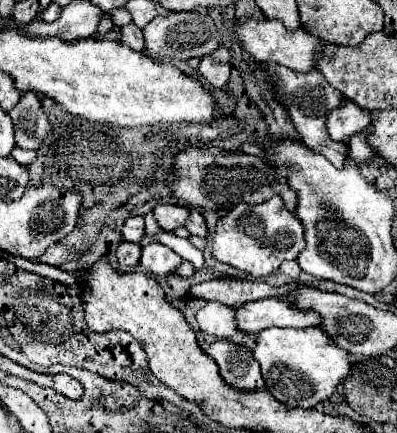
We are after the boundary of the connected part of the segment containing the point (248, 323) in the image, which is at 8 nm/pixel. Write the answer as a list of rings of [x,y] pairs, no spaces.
[[[266,298],[240,306],[236,310],[236,326],[240,332],[258,334],[264,328],[272,326],[292,326],[292,328],[308,328],[318,326],[318,314],[314,312],[298,312],[284,298]]]

